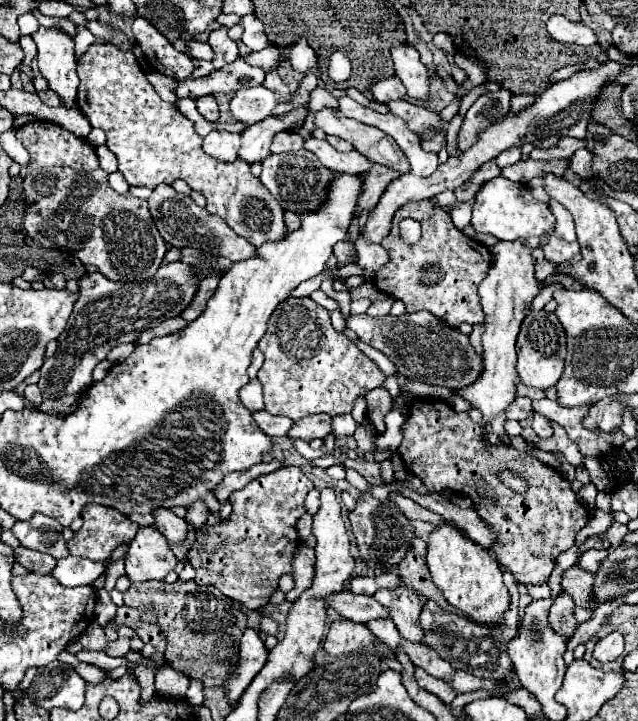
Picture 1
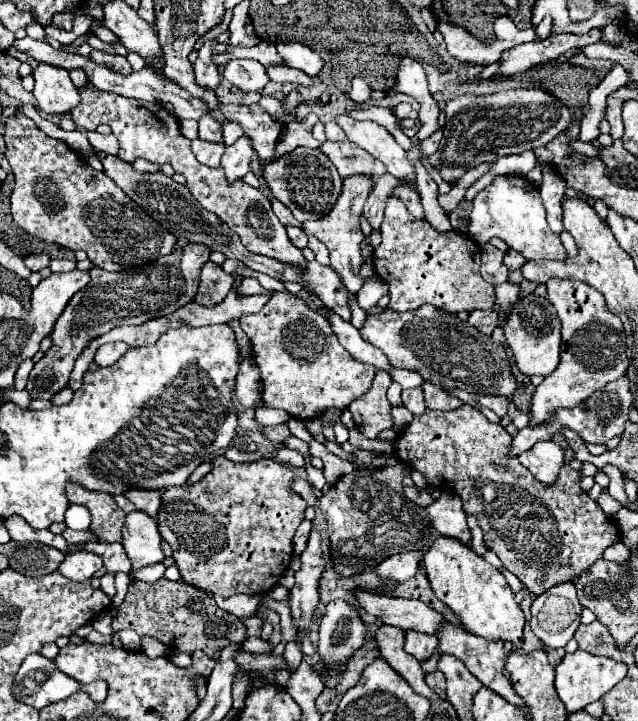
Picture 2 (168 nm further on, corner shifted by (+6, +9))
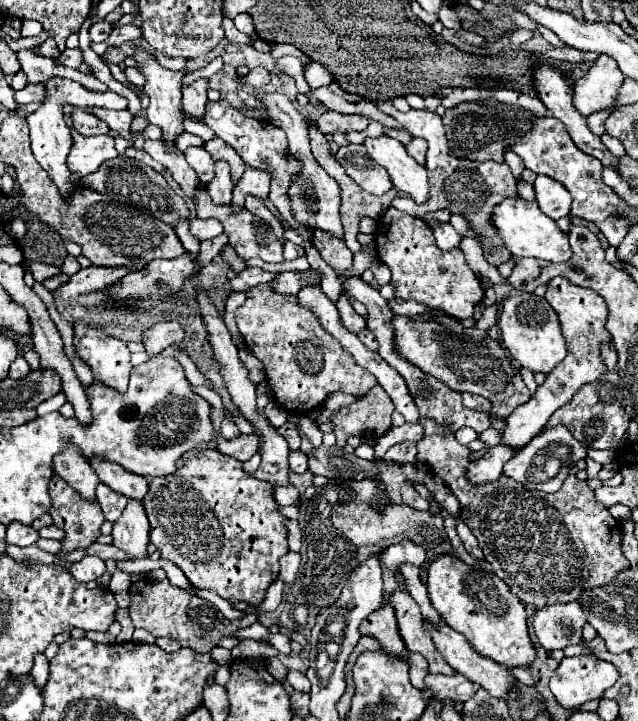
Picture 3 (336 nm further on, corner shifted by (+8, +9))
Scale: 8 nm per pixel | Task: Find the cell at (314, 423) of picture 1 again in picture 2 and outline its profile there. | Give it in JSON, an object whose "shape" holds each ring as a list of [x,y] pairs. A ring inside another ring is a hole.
{"shape":[[[286,422],[284,424],[278,424],[278,426],[266,426],[262,432],[266,434],[268,440],[274,440],[274,442],[286,442],[292,436]]]}

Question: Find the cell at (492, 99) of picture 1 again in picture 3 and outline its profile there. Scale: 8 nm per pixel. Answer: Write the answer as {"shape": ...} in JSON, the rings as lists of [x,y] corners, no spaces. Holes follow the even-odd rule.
{"shape":[[[412,138],[408,144],[406,144],[406,152],[418,162],[418,164],[422,164],[424,166],[424,162],[426,162],[426,142],[422,140],[422,138]]]}

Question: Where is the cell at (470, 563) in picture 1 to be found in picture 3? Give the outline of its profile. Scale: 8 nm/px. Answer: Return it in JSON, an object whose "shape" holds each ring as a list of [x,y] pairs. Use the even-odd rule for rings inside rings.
{"shape":[[[444,554],[436,558],[428,568],[428,596],[440,618],[456,632],[464,634],[470,646],[506,668],[530,666],[536,660],[536,648],[528,636],[524,604],[510,592],[502,580],[488,580],[482,568],[474,568]]]}

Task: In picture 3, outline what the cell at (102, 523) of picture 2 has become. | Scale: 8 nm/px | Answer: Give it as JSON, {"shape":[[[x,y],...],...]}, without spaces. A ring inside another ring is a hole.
{"shape":[[[68,446],[68,450],[56,454],[56,458],[52,458],[52,464],[54,472],[64,478],[82,498],[96,498],[96,486],[100,480],[96,478],[90,462],[80,454],[80,450],[76,450],[76,446]]]}

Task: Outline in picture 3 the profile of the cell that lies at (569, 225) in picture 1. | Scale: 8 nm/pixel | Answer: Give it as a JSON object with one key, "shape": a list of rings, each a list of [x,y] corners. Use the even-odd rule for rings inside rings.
{"shape":[[[538,175],[533,186],[536,202],[546,216],[550,216],[552,220],[558,220],[570,214],[570,194],[568,190],[564,190],[560,182],[548,176]]]}

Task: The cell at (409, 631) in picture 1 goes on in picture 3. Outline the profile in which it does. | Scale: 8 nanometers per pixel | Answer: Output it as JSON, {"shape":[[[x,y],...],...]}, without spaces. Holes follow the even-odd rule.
{"shape":[[[410,654],[408,658],[410,658],[410,682],[412,682],[412,686],[418,690],[426,690],[426,686],[424,686],[424,678],[428,674],[426,658],[420,654]]]}

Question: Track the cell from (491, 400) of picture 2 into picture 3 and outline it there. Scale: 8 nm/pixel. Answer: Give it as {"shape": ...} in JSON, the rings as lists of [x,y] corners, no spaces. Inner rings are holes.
{"shape":[[[464,392],[464,394],[462,394],[462,404],[464,404],[466,408],[480,410],[480,412],[490,412],[490,406],[492,406],[486,398],[476,396],[476,394],[468,394],[468,392]]]}

